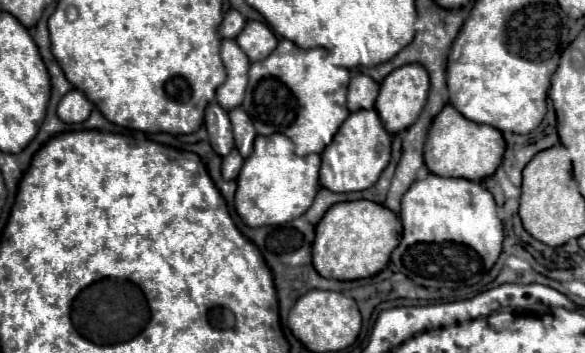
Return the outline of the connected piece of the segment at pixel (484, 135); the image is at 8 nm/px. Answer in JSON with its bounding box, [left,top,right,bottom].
[425,105,505,181]

